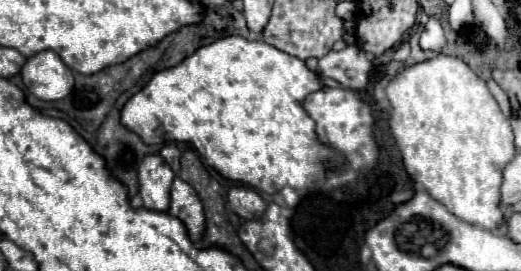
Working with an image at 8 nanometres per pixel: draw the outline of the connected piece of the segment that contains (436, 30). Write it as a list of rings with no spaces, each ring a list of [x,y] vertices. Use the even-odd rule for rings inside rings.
[[[429,20],[425,26],[423,26],[423,32],[421,32],[421,48],[423,50],[441,50],[446,42],[445,36],[443,36],[443,28],[439,24],[439,20]],[[431,26],[431,30],[427,30]]]

